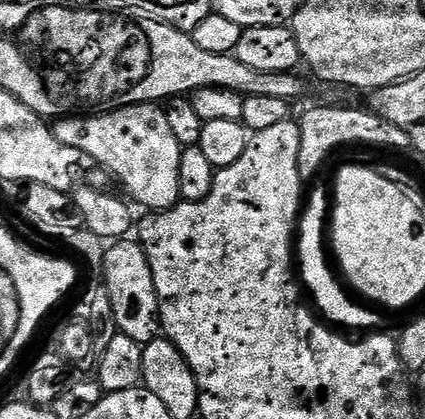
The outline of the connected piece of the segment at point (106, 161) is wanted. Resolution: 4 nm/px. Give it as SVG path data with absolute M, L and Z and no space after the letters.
M137 103L89 117L63 117L52 128L64 145L82 150L99 168L102 166L108 174L115 175L135 204L151 207L149 210L157 213L180 202L180 157L184 149L176 141L161 106Z

